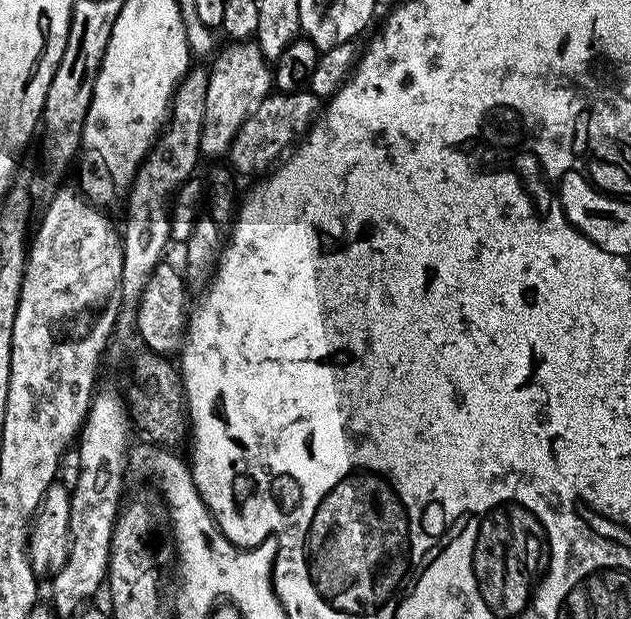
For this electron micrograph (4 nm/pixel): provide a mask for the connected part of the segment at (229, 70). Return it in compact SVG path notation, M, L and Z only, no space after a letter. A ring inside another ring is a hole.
M254 40L231 41L218 50L215 63L209 67L205 91L205 119L201 127L200 154L219 157L230 150L239 128L273 89L273 69L267 56Z

